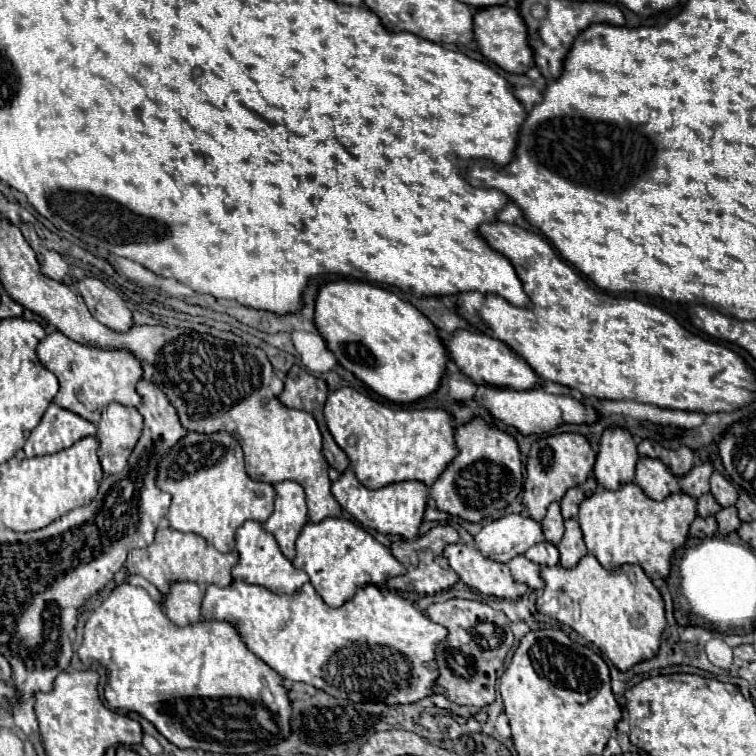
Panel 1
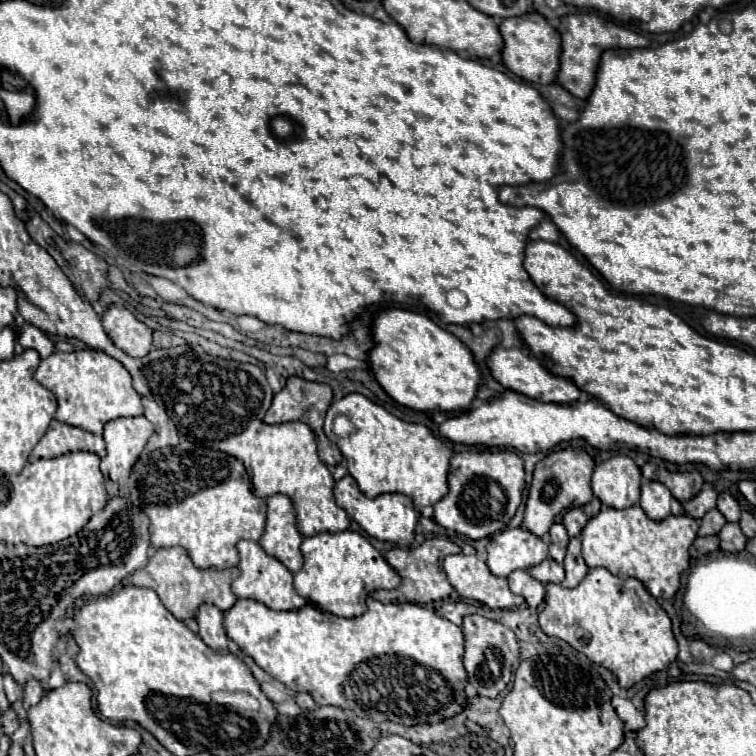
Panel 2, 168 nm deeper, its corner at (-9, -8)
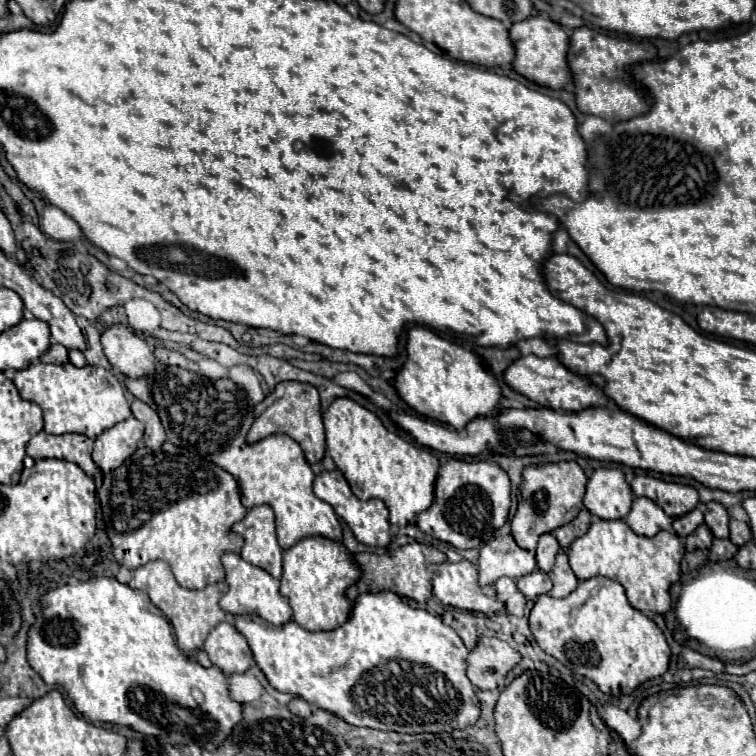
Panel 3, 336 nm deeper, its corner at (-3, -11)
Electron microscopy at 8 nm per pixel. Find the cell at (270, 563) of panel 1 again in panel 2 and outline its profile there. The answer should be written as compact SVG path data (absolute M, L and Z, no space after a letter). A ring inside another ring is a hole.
M240 541L236 549L240 555L240 575L232 583L232 591L238 599L256 599L274 611L290 611L306 605L306 599L294 591L292 573L278 559L264 553L264 549L254 541Z

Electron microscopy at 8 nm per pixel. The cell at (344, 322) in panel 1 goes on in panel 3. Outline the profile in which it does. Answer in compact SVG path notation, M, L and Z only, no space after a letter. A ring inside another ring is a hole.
M412 326L408 330L406 362L392 378L392 386L412 410L426 418L450 424L456 430L478 416L494 414L500 402L496 378L482 366L482 362L472 352L444 340L426 326Z

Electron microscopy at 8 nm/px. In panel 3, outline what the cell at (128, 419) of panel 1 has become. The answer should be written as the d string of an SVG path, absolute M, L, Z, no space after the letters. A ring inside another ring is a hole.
M128 418L124 422L118 422L116 426L104 430L94 442L92 460L96 462L96 466L104 474L120 468L120 464L128 456L132 456L132 452L136 452L138 442L144 436L144 428L146 428L144 422L140 422L136 418Z

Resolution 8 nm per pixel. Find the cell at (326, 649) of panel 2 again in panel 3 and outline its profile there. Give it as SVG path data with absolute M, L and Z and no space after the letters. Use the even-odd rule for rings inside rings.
M378 592L378 594L360 594L356 604L354 604L354 612L350 616L350 620L346 624L342 624L336 630L320 630L320 632L310 632L306 628L302 628L300 624L296 624L294 620L290 620L288 624L282 626L274 626L270 622L266 622L264 618L256 616L256 614L240 614L234 616L234 628L246 638L252 654L254 654L254 662L256 666L264 672L264 676L268 678L268 682L278 690L278 692L290 692L294 696L304 698L308 704L328 710L336 716L340 716L342 720L346 720L348 724L354 726L368 726L368 728L376 728L376 730L394 730L400 734L420 734L420 732L432 732L432 734L440 734L440 732L452 732L452 730L462 730L468 728L472 724L478 722L480 718L480 704L478 698L474 696L472 684L466 678L466 656L468 656L468 648L464 646L464 642L460 640L460 636L446 626L438 616L432 616L430 612L422 610L422 608L412 608L410 604L406 604L400 596L392 594L392 592Z

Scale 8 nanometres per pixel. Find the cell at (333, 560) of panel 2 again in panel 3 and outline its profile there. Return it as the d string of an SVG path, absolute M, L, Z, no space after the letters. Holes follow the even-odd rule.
M306 536L284 550L280 592L290 600L294 620L306 630L334 630L342 626L350 618L352 610L346 590L358 580L360 568L356 568L356 560L352 560L352 554L342 542L334 542L324 536Z

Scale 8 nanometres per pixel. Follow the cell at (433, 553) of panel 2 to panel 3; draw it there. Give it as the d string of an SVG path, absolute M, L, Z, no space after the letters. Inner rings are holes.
M408 544L402 546L390 554L372 554L372 552L362 552L362 554L354 554L358 566L362 568L362 578L358 584L350 586L346 596L354 602L358 598L358 594L364 592L382 592L382 590L390 590L402 598L410 598L416 600L418 604L426 604L432 598L432 584L430 584L430 574L428 574L428 566L430 564L438 564L438 562L446 562L446 554L440 552L434 546L428 544Z

